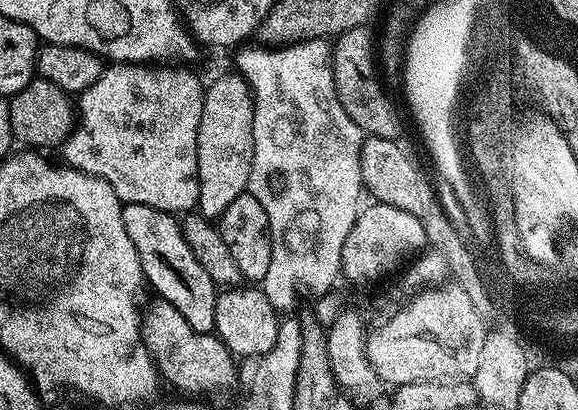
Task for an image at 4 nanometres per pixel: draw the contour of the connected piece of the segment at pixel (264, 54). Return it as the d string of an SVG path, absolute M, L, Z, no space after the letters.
M327 37L305 38L291 44L280 44L275 48L263 45L237 49L240 62L268 62L272 70L264 75L251 75L253 87L272 86L273 98L262 102L262 120L254 124L254 160L250 168L248 190L266 208L266 220L270 224L272 255L270 268L266 272L262 289L277 312L292 310L300 294L324 294L341 277L340 261L346 236L353 228L362 206L362 172L360 153L365 133L350 120L346 108L338 100L335 72L332 70L334 46Z

